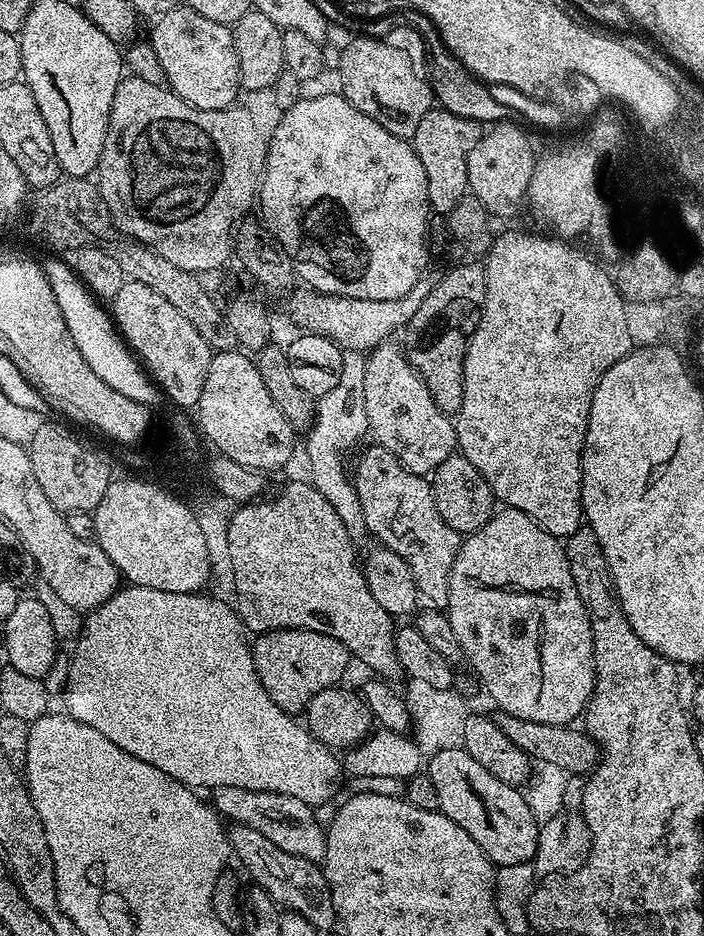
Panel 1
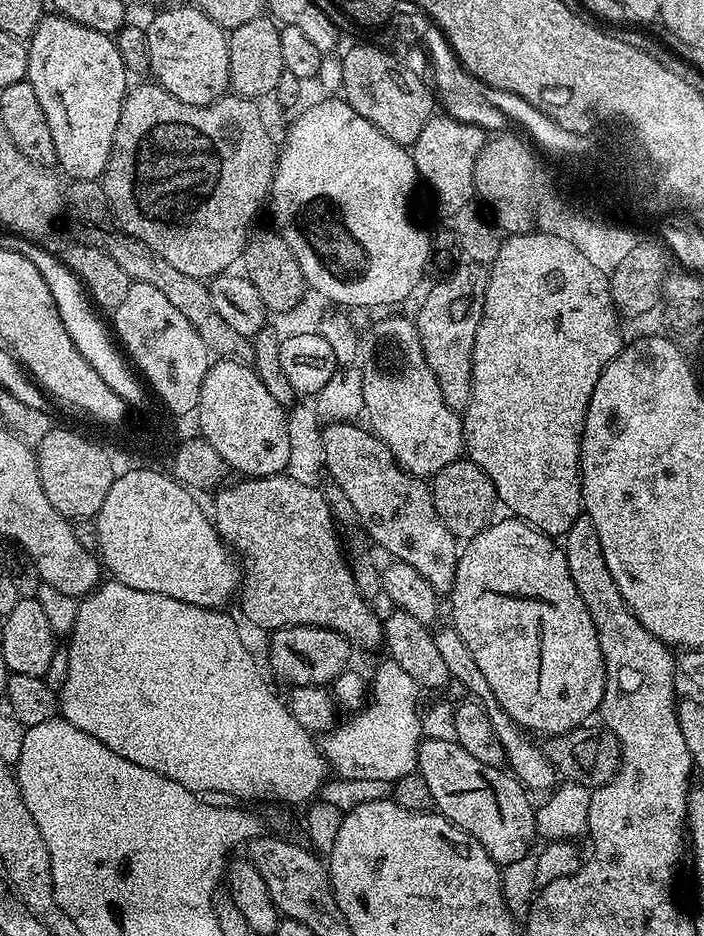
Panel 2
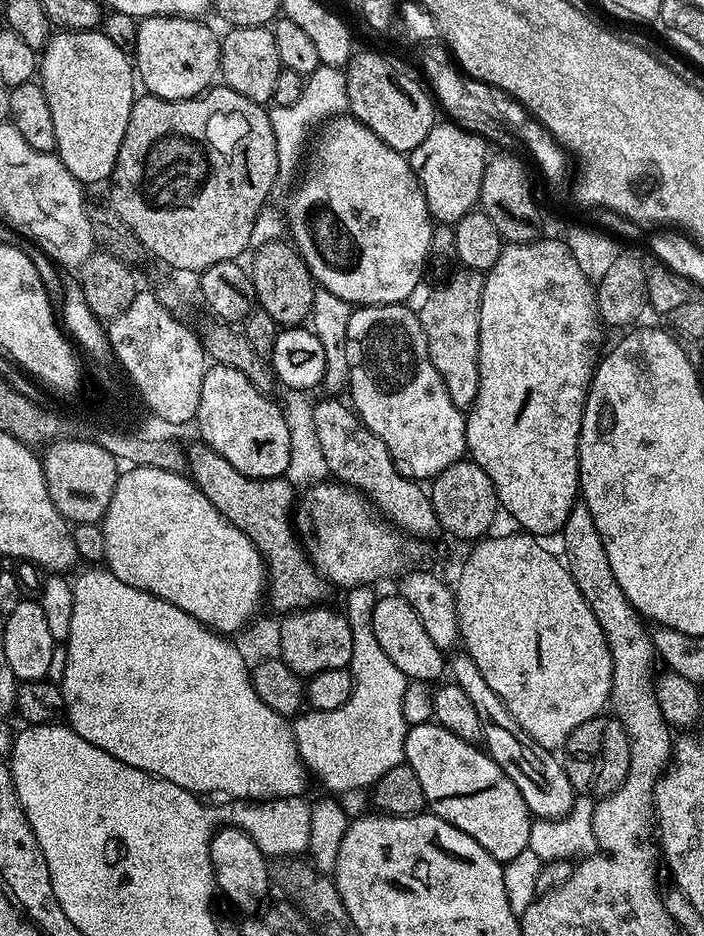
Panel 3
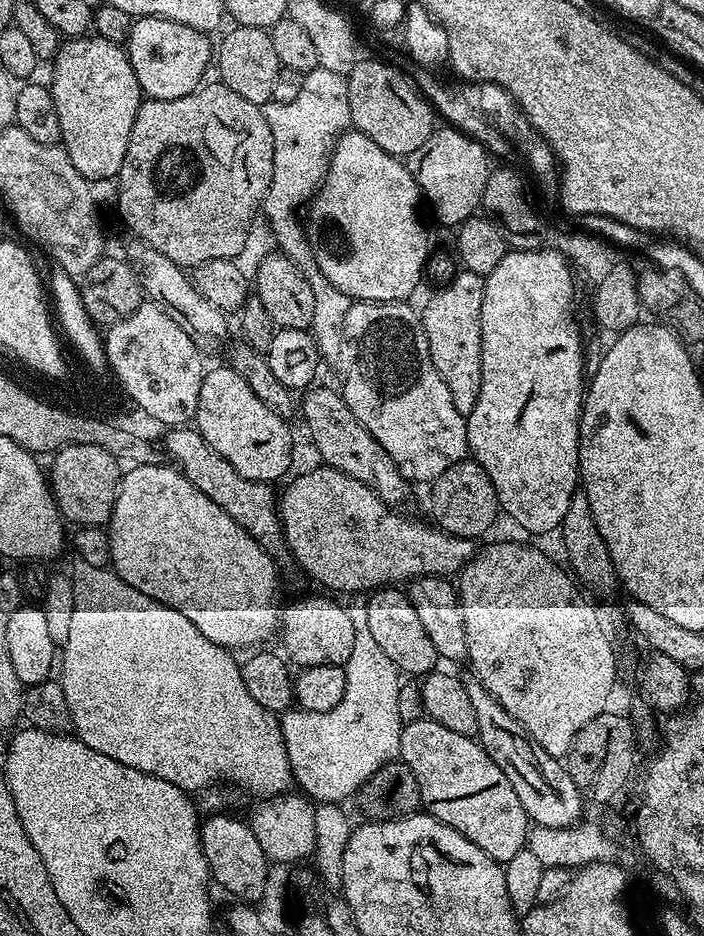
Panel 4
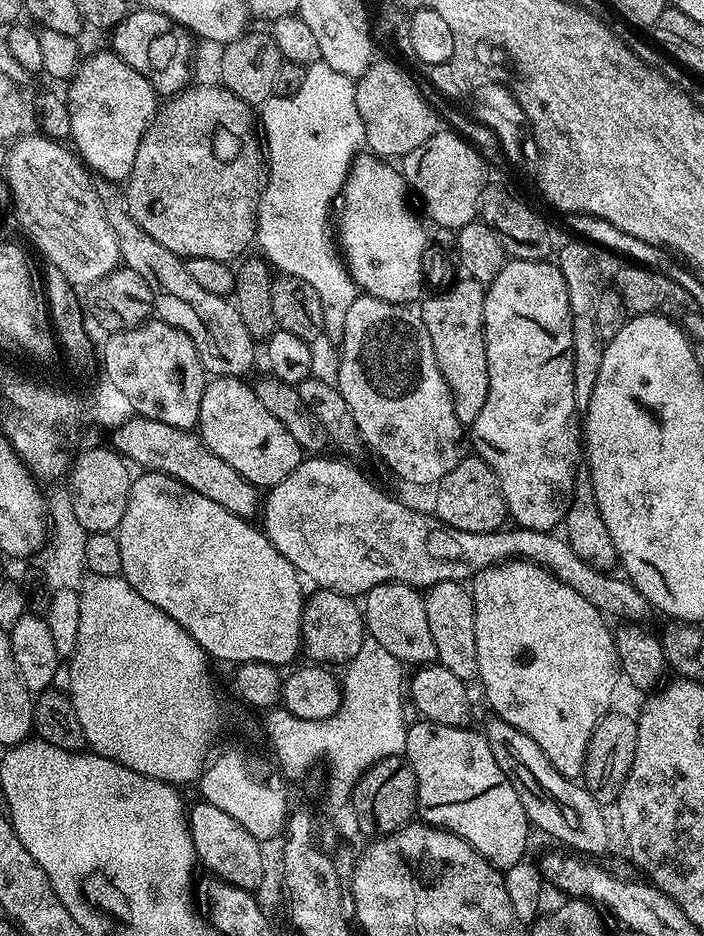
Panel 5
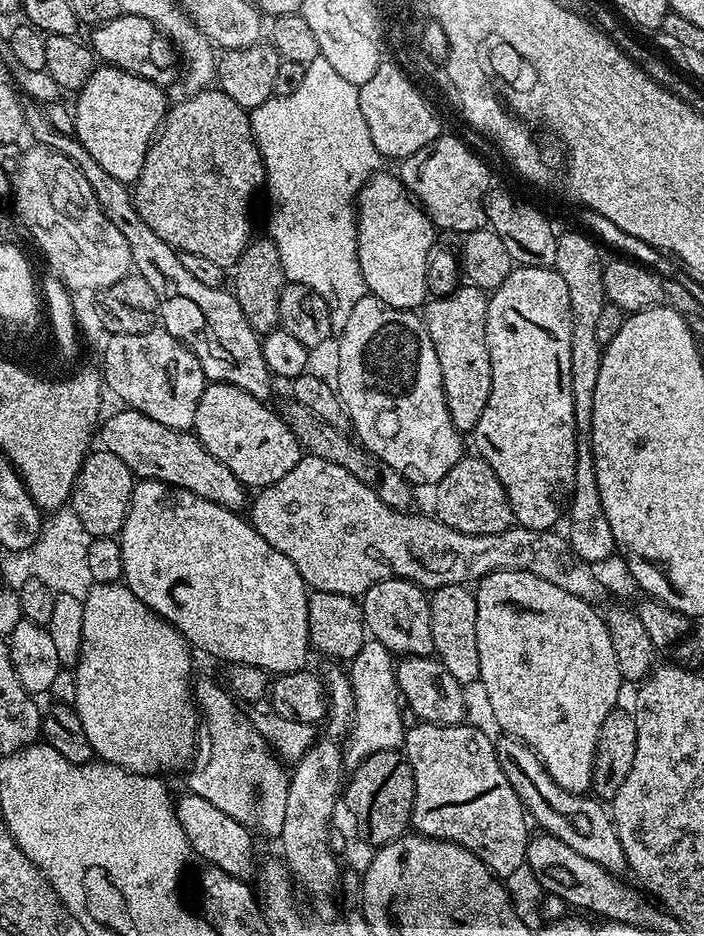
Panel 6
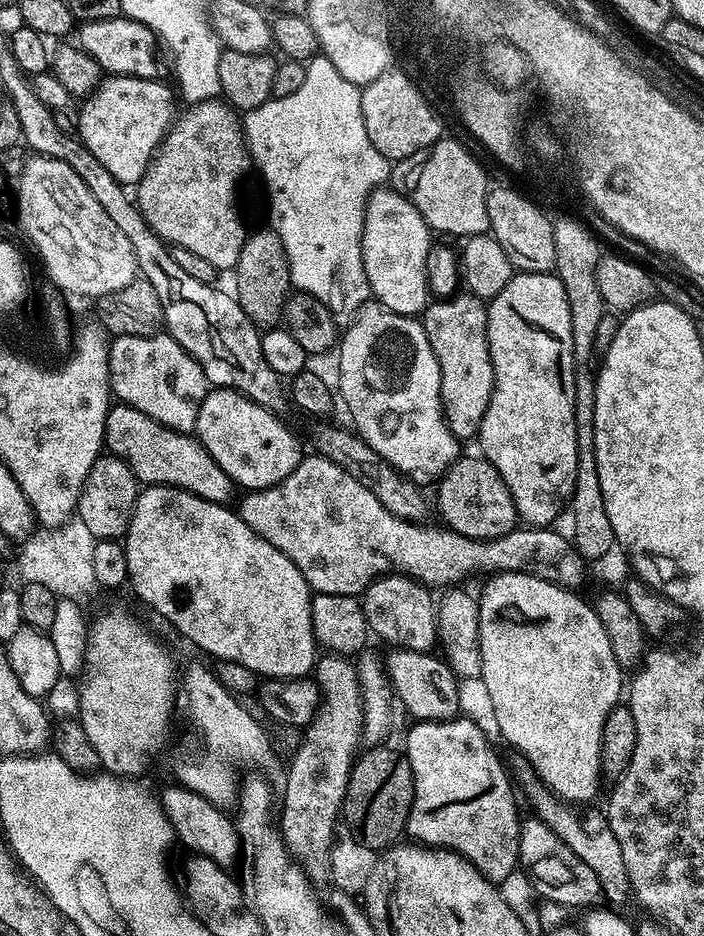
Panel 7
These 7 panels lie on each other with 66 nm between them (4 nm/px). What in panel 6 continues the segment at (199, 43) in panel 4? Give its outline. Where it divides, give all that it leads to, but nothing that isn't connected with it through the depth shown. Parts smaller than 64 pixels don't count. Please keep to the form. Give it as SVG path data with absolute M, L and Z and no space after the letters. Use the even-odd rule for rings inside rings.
M122 14L110 22L95 25L91 32L90 47L99 59L100 56L104 59L101 61L105 65L121 68L124 72L141 76L161 86L168 86L175 78L178 49L154 22L141 16Z

